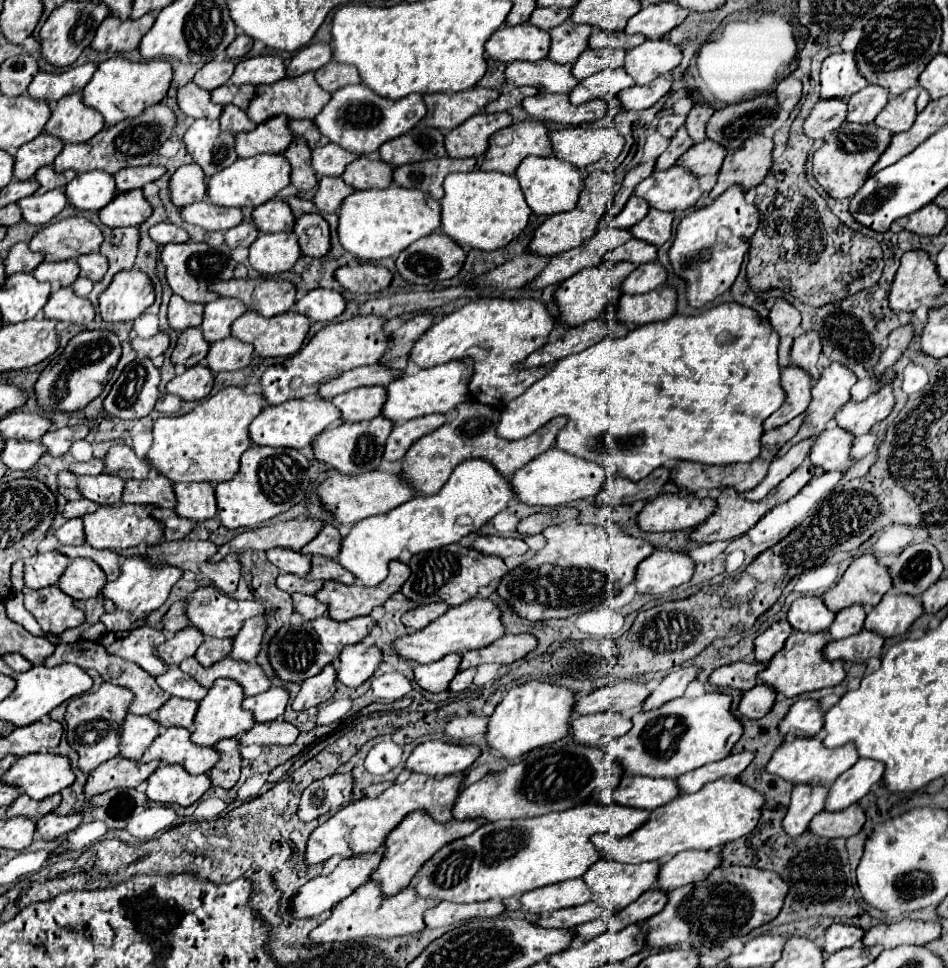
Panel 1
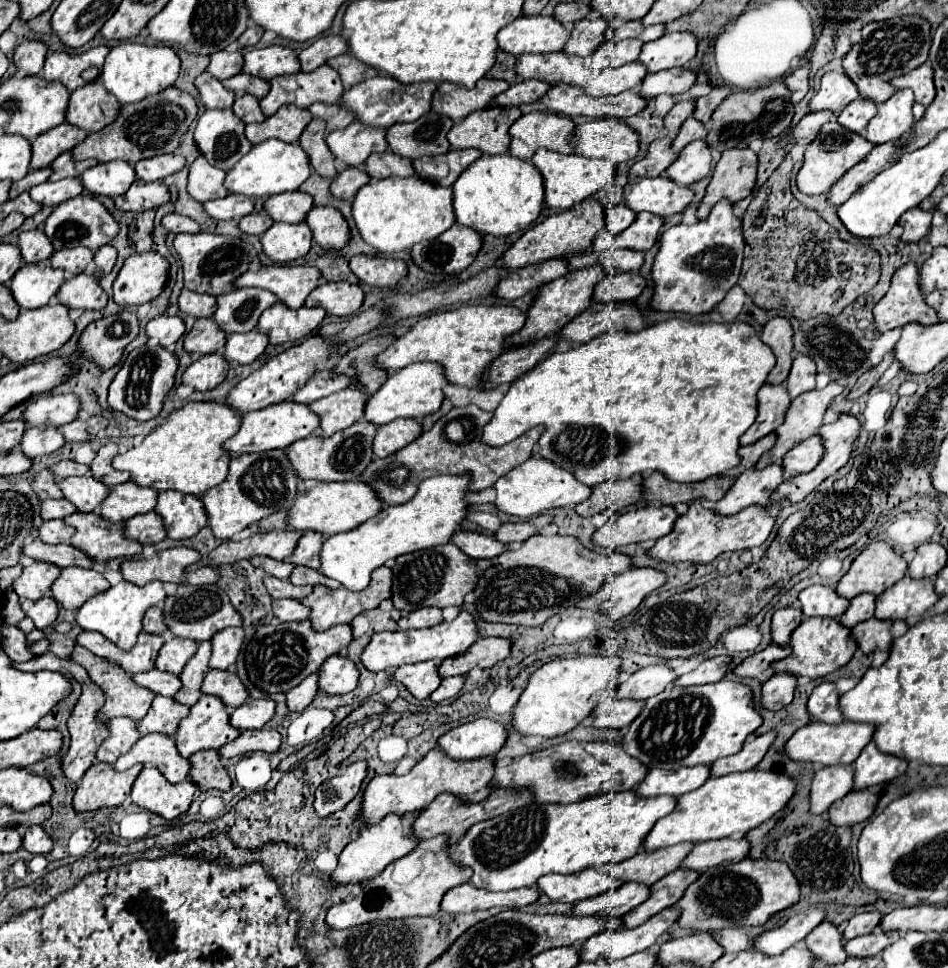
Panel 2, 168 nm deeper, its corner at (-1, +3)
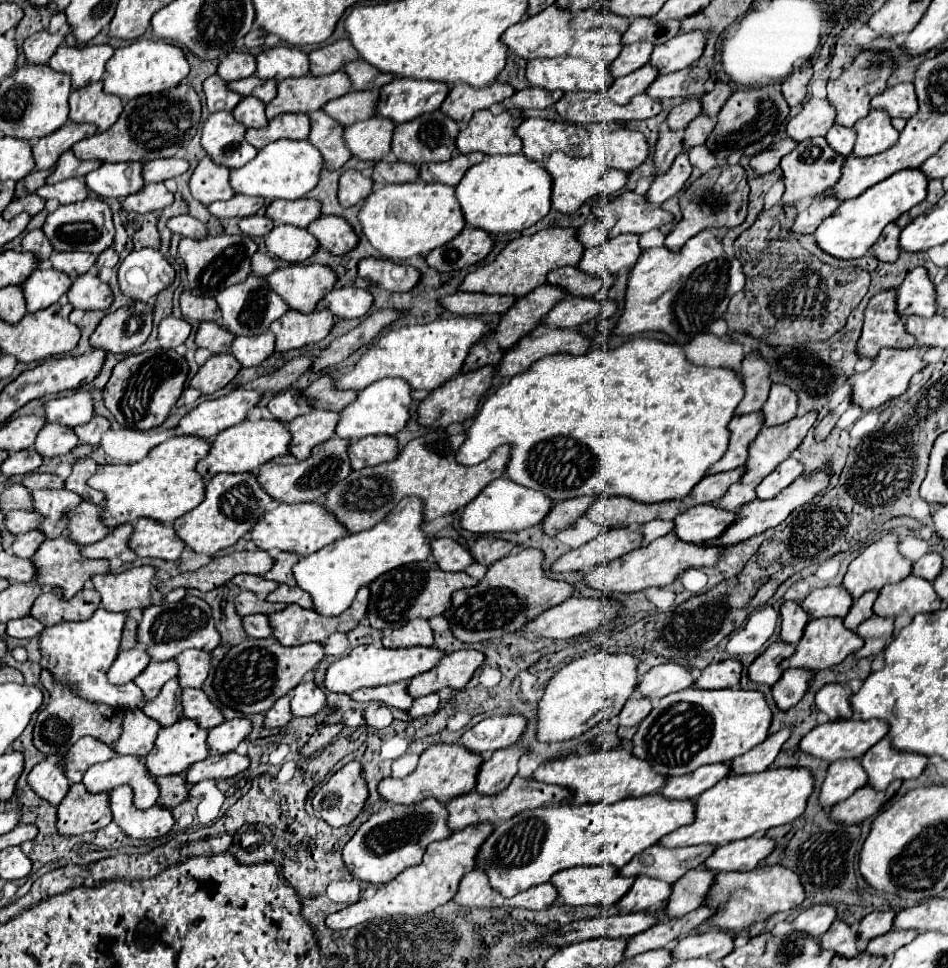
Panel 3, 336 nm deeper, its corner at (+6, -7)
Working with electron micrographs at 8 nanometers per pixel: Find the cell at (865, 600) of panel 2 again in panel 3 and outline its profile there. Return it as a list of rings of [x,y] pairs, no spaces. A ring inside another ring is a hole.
[[[872,591],[872,593],[866,593],[866,595],[862,595],[860,599],[856,599],[856,601],[852,603],[848,615],[844,617],[844,625],[854,631],[862,621],[866,621],[868,617],[872,617],[872,603],[874,603],[876,597],[878,597],[878,593]]]

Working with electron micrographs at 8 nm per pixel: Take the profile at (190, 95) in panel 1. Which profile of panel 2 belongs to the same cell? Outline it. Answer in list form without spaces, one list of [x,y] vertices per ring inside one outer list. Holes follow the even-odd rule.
[[[203,73],[195,79],[195,85],[201,93],[201,101],[207,109],[229,109],[235,101],[235,93],[225,89],[211,73]]]

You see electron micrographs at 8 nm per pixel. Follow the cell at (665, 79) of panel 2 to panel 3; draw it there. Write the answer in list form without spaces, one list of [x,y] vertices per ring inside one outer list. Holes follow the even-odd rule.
[[[686,67],[670,75],[658,75],[654,83],[646,89],[646,95],[656,101],[672,97],[694,97],[704,91],[706,79],[708,79],[706,67]]]

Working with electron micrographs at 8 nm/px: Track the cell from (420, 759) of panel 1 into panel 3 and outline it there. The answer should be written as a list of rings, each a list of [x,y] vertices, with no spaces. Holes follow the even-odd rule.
[[[496,715],[466,729],[458,743],[476,755],[492,755],[498,749],[514,745],[524,727],[526,719],[522,715]]]

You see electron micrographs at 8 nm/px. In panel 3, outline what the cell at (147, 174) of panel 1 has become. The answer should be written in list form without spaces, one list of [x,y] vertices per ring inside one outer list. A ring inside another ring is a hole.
[[[170,157],[170,159],[154,159],[144,165],[142,177],[146,183],[162,183],[166,179],[178,177],[188,169],[188,161],[180,157]]]

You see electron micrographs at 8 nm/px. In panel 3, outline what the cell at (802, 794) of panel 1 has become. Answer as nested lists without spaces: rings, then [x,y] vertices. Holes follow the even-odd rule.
[[[836,761],[828,767],[828,775],[818,795],[818,803],[830,809],[832,805],[848,799],[862,785],[866,785],[866,773],[860,761]]]

